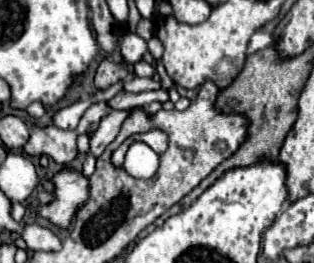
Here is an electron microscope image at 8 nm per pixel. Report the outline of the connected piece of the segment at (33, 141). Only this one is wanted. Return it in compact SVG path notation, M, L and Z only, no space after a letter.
M34 125L30 129L30 139L28 139L24 151L30 157L48 155L58 165L68 165L78 155L76 135L78 135L76 131L64 131L54 125L46 125L46 127Z

